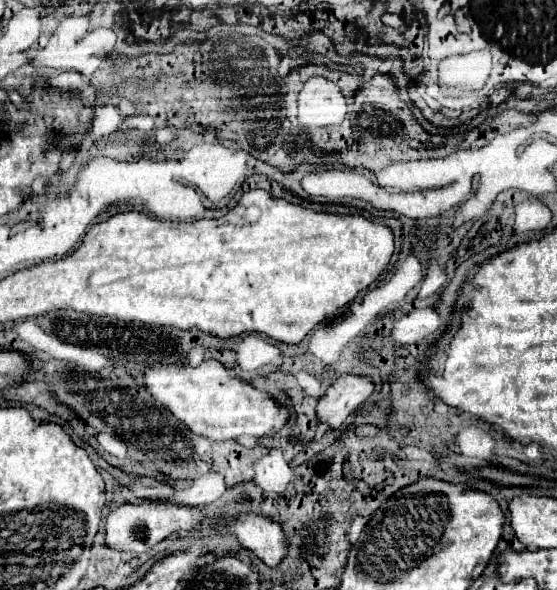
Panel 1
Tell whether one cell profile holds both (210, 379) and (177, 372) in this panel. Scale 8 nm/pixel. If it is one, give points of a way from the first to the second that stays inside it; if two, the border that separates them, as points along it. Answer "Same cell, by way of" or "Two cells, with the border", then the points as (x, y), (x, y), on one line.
Same cell, by way of (194, 375)

